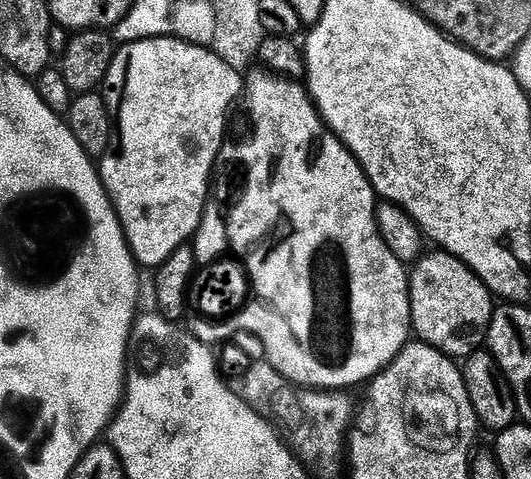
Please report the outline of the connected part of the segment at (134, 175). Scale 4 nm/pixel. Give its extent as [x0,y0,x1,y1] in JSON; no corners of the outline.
[99,38,243,269]

